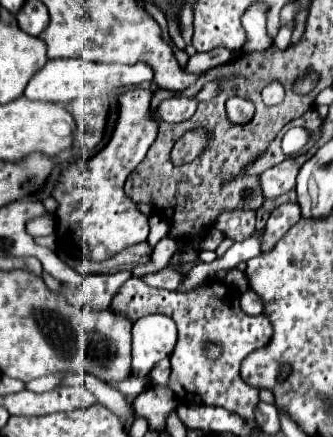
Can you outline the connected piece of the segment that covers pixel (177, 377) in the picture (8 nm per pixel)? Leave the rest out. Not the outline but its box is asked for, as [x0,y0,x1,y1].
[111,277,273,421]

